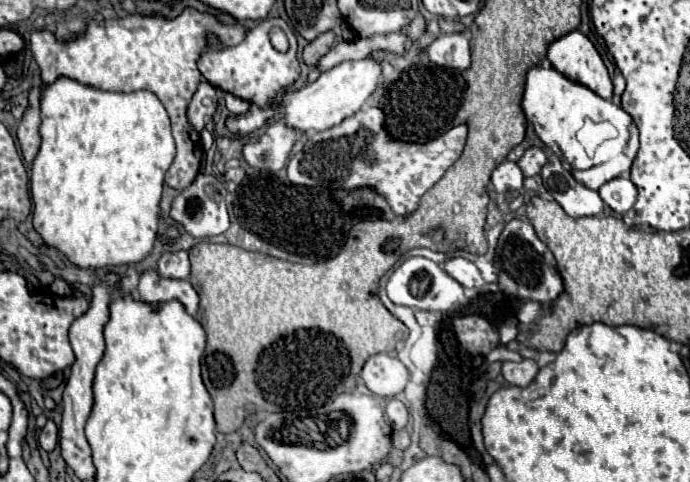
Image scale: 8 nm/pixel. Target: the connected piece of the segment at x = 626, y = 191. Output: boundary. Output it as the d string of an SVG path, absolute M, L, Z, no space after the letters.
M626 175L610 179L598 189L598 193L602 201L618 215L624 215L636 201L636 185Z

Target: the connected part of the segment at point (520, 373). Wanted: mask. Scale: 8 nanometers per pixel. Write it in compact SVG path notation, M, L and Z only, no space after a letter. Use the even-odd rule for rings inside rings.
M524 359L520 363L504 361L502 363L502 377L516 387L526 387L538 373L538 365L532 359Z

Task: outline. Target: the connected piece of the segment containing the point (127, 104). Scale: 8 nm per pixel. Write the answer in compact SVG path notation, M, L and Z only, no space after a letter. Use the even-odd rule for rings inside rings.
M56 79L52 85L44 87L42 97L40 97L40 109L42 109L42 127L40 127L40 137L42 145L40 151L32 163L30 171L30 193L32 193L32 203L34 203L34 213L32 213L32 223L34 229L42 235L44 243L50 247L56 247L62 255L68 257L68 261L76 267L82 269L104 269L104 267L122 267L122 265L132 265L140 263L146 259L156 241L156 231L158 231L158 213L160 213L160 197L162 197L162 185L164 185L164 175L168 167L174 161L174 139L170 133L170 119L166 115L164 105L158 101L158 97L150 91L146 93L110 93L110 91L100 91L88 85L82 85L72 79Z

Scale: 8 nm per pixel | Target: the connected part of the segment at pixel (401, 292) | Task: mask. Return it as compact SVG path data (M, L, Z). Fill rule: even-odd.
M424 257L406 259L388 279L386 285L388 297L398 305L408 305L412 309L428 309L428 311L456 311L468 303L464 297L462 285L454 281L438 263Z

